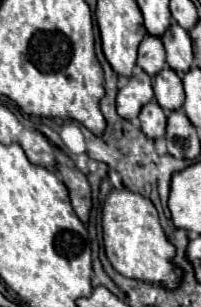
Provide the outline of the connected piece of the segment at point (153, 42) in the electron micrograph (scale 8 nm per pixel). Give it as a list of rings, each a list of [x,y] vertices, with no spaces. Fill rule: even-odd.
[[[146,37],[138,49],[138,67],[146,71],[150,77],[156,77],[166,65],[166,53],[162,49],[162,41],[158,37]]]

